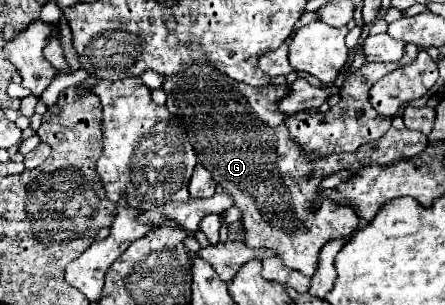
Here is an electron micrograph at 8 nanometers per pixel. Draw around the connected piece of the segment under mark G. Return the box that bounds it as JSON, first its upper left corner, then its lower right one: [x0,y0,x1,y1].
[162,65,428,277]

